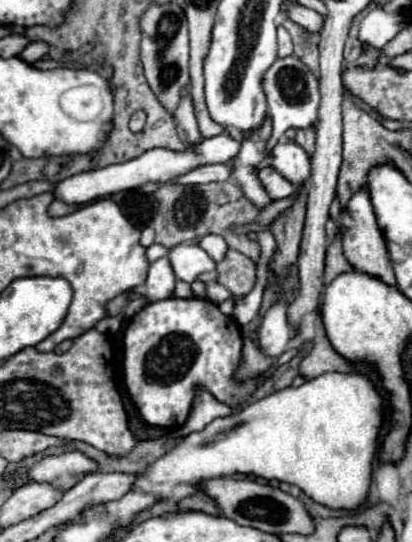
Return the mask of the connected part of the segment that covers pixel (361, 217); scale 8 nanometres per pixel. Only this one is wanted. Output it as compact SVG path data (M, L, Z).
M360 188L358 192L352 194L352 198L340 210L340 216L338 216L336 222L338 222L338 232L340 232L344 256L352 264L352 268L356 268L360 272L366 272L366 274L372 274L372 276L378 276L386 284L396 284L394 270L392 270L392 264L388 260L388 250L386 250L386 244L384 244L384 236L382 236L382 232L376 224L372 204L370 204L368 192L364 188Z

